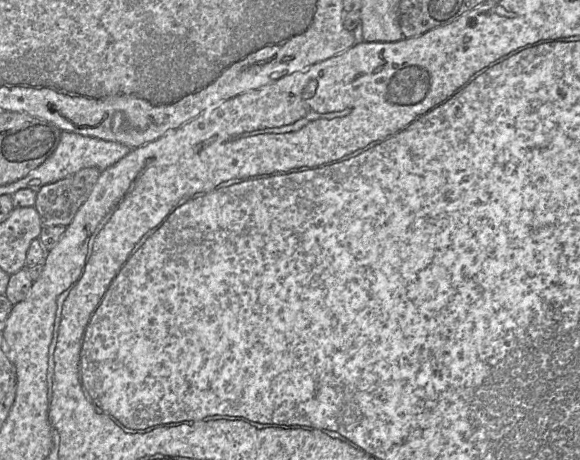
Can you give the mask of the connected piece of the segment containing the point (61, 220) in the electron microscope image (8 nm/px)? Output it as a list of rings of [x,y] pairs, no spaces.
[[[88,167],[43,186],[35,203],[43,227],[67,227],[89,197],[100,174],[98,168]]]

